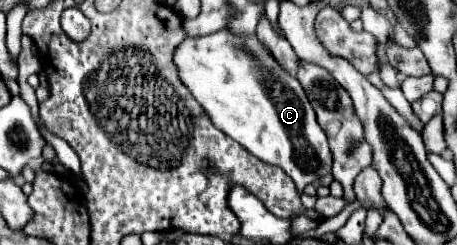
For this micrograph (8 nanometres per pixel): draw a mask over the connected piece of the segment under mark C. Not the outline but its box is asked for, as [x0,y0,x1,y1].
[175,30,333,194]

